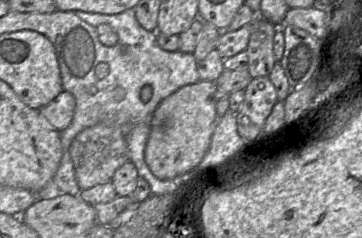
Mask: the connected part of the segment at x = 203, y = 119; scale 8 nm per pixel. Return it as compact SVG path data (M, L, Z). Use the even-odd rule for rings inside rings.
M200 80L181 87L155 109L145 148L145 162L156 178L172 179L199 165L207 152L219 119L215 108L217 91L216 82Z

